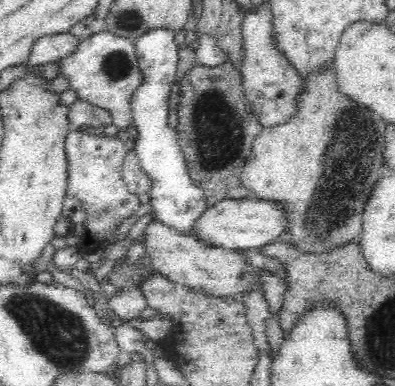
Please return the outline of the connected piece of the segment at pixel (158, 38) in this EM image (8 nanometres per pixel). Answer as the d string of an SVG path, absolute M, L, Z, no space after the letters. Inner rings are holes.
M163 26L149 30L133 41L137 60L143 70L143 85L132 95L131 108L137 130L134 152L153 187L148 194L155 217L180 234L199 237L195 232L197 219L207 211L206 197L188 174L183 154L176 140L176 133L168 125L169 95L175 81L178 49L173 30Z

